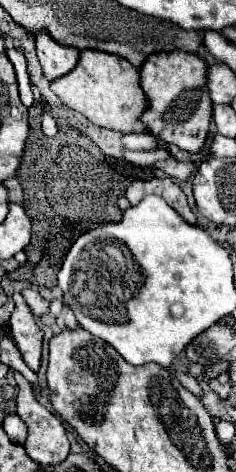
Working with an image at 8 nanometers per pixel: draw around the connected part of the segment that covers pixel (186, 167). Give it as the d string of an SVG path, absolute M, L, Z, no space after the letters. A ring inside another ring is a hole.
M168 156L164 162L156 162L154 168L166 172L170 178L186 180L188 176L194 174L194 170L196 170L196 162L192 162L192 160L184 160L184 162L180 162L180 160L176 160L174 156Z

